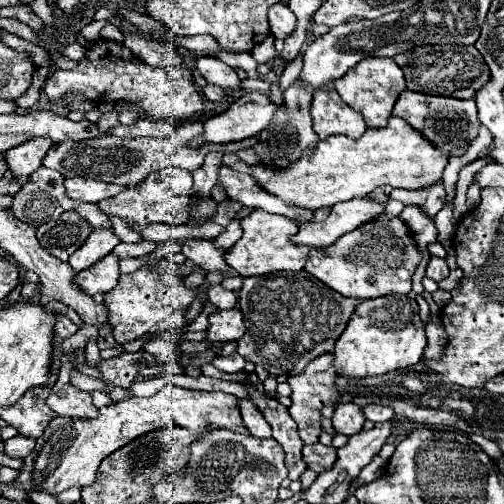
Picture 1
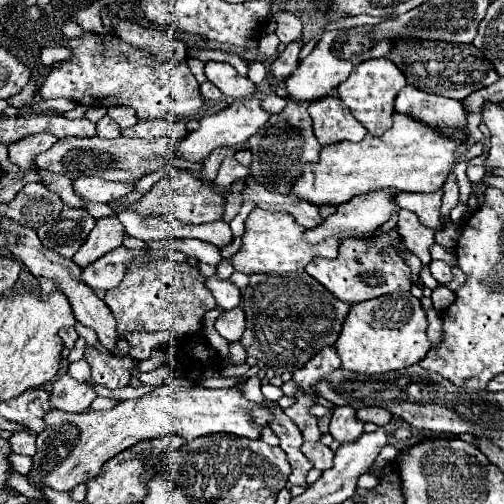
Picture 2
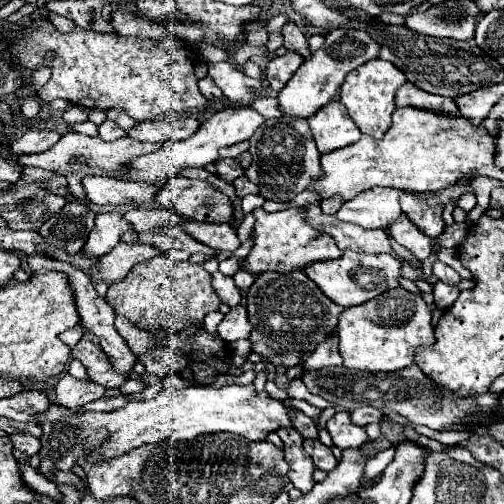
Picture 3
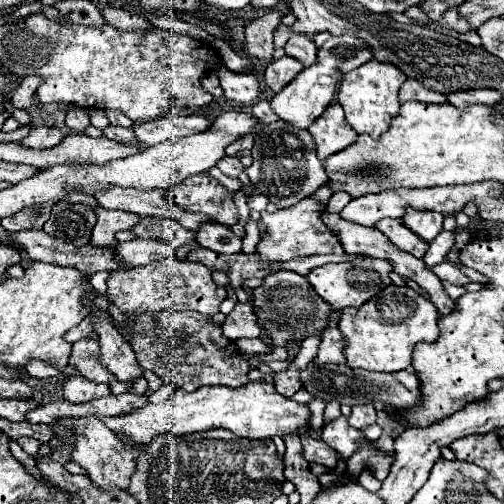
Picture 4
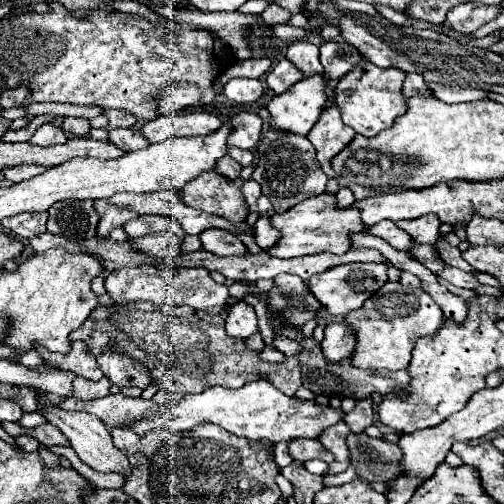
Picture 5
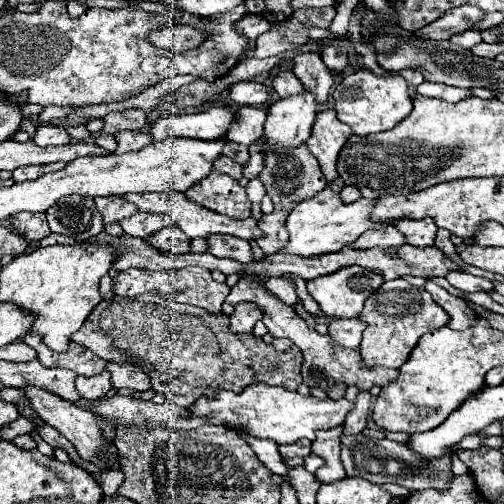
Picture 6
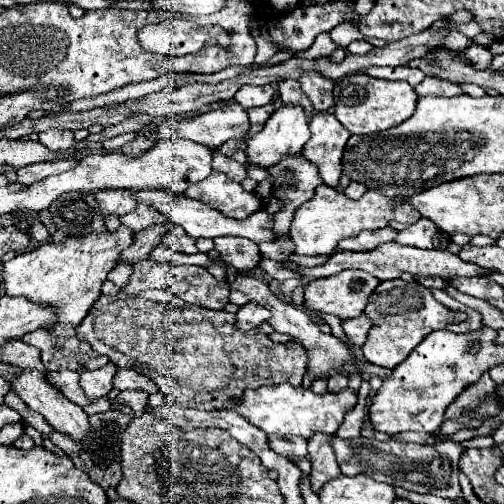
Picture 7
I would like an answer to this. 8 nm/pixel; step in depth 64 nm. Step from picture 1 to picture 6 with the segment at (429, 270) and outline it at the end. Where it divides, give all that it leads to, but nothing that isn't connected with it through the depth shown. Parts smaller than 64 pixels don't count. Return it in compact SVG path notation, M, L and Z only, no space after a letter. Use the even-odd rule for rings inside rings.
M448 272L446 280L454 286L454 288L460 288L460 290L466 290L466 292L476 292L476 290L492 290L492 282L486 280L486 278L478 278L478 276L472 276L468 272Z

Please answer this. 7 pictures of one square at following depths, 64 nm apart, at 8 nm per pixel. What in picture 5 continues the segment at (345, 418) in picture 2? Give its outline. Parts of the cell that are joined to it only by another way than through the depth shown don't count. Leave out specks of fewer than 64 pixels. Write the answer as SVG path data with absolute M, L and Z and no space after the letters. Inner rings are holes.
M344 420L336 422L334 426L326 428L318 440L322 442L322 446L334 454L334 462L330 464L330 470L328 474L338 474L338 472L344 472L348 468L348 446L346 446L346 436L350 434L352 430L346 426Z

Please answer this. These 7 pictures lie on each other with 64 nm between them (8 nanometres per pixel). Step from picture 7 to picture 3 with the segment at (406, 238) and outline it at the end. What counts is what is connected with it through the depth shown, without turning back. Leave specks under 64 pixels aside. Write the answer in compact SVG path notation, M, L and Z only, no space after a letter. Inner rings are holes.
M404 194L400 196L400 206L402 212L408 214L408 218L422 230L426 232L430 238L438 236L444 228L444 220L442 220L442 208L424 204L424 198L418 194Z

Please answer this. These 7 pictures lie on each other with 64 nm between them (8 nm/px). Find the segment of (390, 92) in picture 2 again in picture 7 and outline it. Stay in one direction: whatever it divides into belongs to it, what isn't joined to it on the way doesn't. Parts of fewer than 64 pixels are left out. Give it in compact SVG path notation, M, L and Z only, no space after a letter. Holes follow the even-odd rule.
M362 72L344 76L334 86L334 98L336 98L334 114L344 124L344 128L352 134L376 134L376 132L402 124L406 118L412 116L416 108L416 100L418 100L414 88L404 84L402 80L396 80L396 82L378 80Z

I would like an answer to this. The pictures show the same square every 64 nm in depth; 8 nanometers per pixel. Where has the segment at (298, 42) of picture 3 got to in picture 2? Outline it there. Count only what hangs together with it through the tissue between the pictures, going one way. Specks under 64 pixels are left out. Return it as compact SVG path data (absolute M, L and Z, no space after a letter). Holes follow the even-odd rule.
M278 10L272 12L272 20L276 22L276 36L280 38L282 44L290 44L292 40L302 38L302 22L296 14L288 10Z

